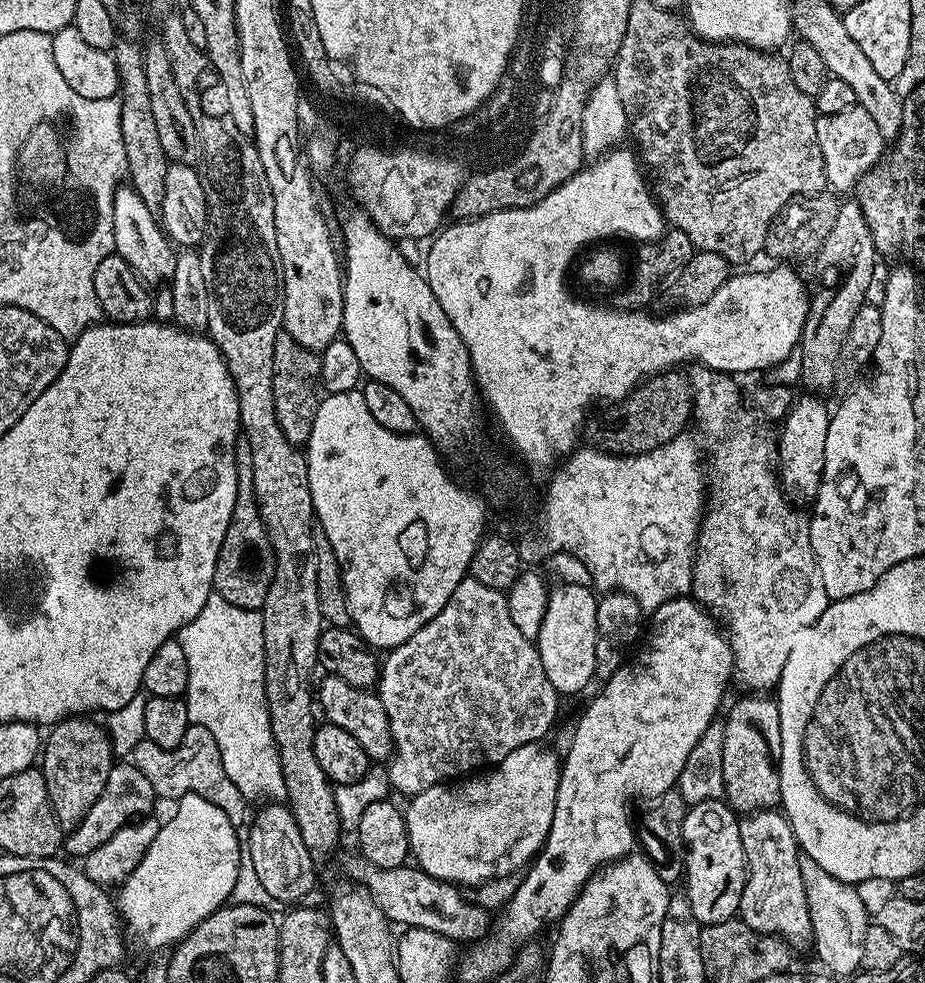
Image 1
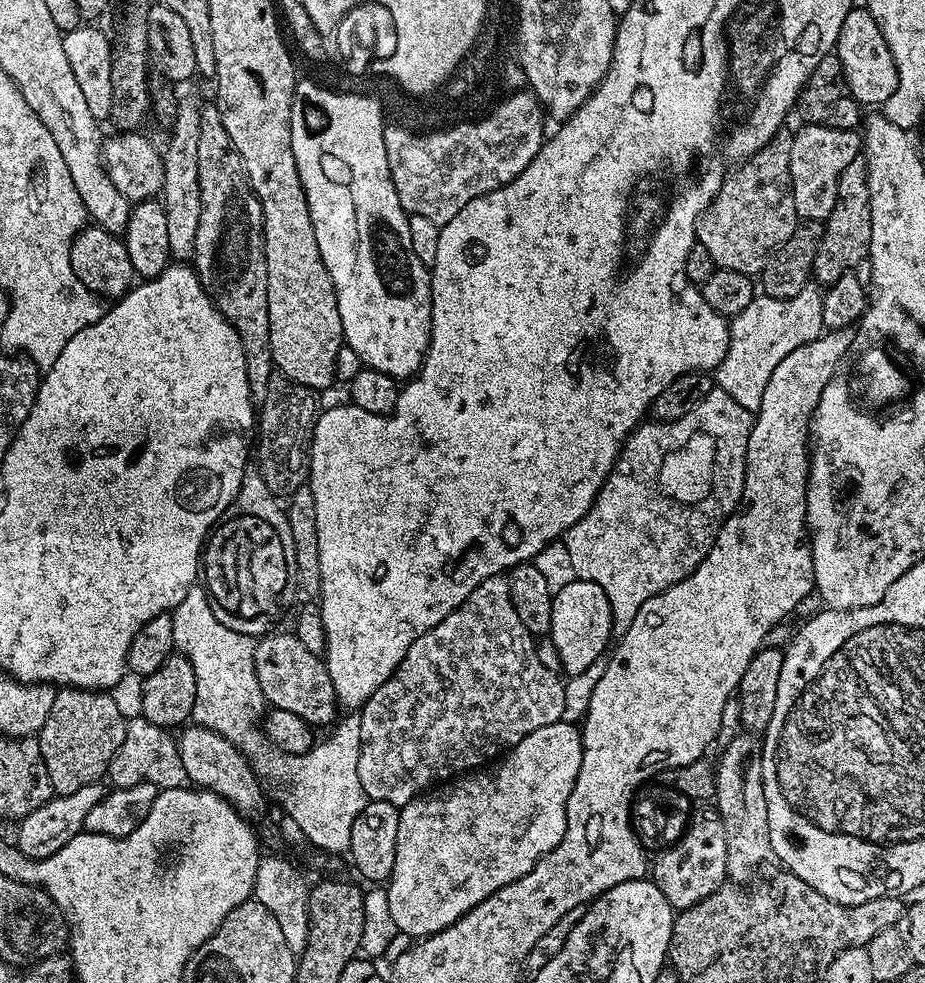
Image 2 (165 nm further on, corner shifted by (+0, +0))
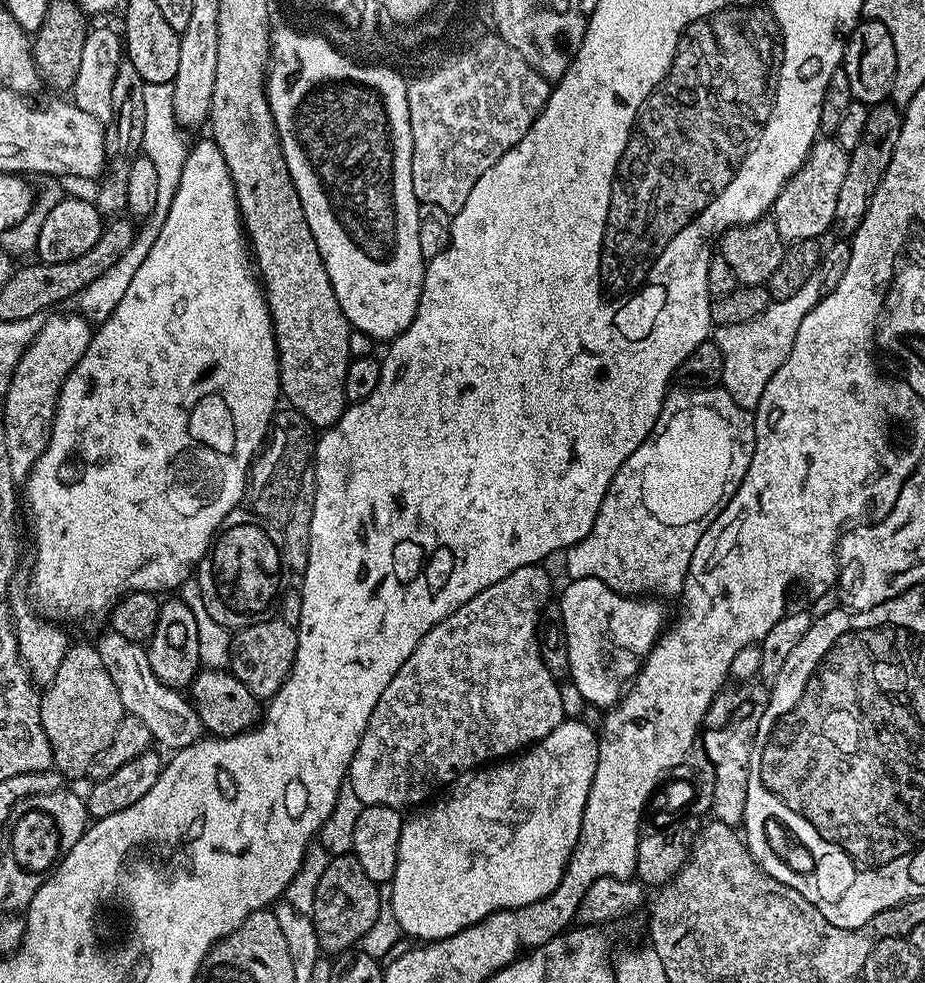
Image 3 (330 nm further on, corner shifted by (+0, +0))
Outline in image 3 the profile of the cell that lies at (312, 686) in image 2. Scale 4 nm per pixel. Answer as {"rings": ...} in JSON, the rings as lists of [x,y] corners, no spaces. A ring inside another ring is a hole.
{"rings":[[[279,617],[265,618],[250,627],[239,629],[232,637],[229,671],[256,699],[267,702],[281,688],[297,654],[297,632],[295,625],[285,622]]]}

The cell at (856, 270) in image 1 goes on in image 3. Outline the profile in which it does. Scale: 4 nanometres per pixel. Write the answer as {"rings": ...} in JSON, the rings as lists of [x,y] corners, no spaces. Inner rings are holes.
{"rings":[[[891,102],[869,107],[862,138],[858,138],[858,146],[854,146],[854,150],[848,154],[846,178],[842,182],[842,190],[838,193],[838,202],[834,209],[834,228],[840,234],[851,234],[858,230],[858,226],[862,226],[862,218],[866,218],[870,198],[874,198],[874,190],[878,190],[878,182],[886,166],[890,166],[890,158],[894,154],[903,121],[901,109]]]}

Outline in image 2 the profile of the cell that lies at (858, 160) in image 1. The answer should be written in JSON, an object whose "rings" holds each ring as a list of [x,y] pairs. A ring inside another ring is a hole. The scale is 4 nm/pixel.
{"rings":[[[808,122],[791,137],[790,189],[794,210],[801,221],[825,221],[834,210],[838,198],[838,182],[842,170],[850,166],[862,152],[859,131],[834,130],[826,122]]]}

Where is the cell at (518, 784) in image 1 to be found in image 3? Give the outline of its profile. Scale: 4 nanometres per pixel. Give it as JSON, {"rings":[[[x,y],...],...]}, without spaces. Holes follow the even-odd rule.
{"rings":[[[565,718],[546,738],[531,745],[527,750],[513,755],[511,758],[501,759],[499,762],[489,763],[487,766],[477,766],[461,774],[452,781],[447,789],[448,800],[440,800],[433,808],[424,806],[419,809],[417,816],[408,816],[402,826],[402,838],[398,842],[398,866],[394,870],[392,879],[392,908],[397,918],[398,926],[405,937],[417,936],[417,941],[431,942],[450,938],[478,922],[482,922],[490,914],[502,912],[506,908],[521,908],[538,902],[546,894],[550,894],[562,882],[564,871],[568,865],[572,851],[582,830],[582,814],[586,810],[586,798],[590,794],[590,782],[594,782],[594,770],[598,766],[600,753],[600,738],[595,727],[591,728],[580,718]]]}

